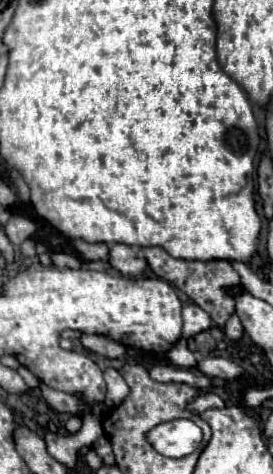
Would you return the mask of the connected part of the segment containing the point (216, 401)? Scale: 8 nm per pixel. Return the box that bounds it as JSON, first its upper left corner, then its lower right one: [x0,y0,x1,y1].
[187,392,225,412]

